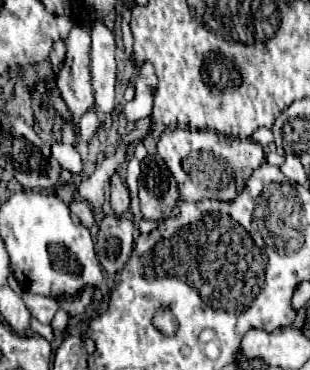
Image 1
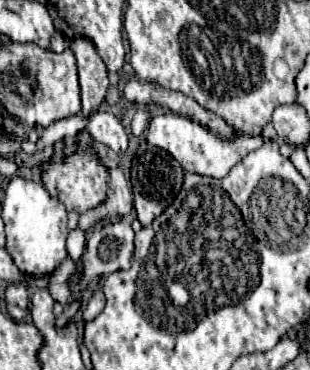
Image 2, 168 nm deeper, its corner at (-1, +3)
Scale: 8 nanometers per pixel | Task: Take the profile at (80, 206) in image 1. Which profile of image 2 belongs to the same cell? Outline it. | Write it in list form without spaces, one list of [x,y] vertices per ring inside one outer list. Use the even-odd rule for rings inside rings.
[[[76,153],[66,157],[62,163],[50,163],[50,165],[42,165],[42,179],[44,179],[44,187],[48,189],[50,195],[58,197],[68,211],[78,211],[84,213],[88,209],[98,207],[108,191],[106,179],[108,179],[108,169],[92,155],[86,153]]]

